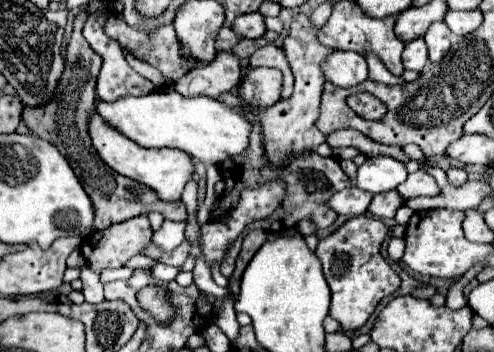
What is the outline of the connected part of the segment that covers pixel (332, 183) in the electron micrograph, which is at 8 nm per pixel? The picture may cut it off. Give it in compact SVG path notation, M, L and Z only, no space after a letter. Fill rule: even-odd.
M310 152L310 160L290 160L286 164L284 170L280 170L280 178L286 182L286 198L282 202L282 206L266 220L258 220L254 224L250 224L242 234L248 234L250 230L262 228L262 230L270 230L270 232L278 232L278 230L286 230L296 226L300 220L312 220L316 224L316 230L326 230L328 226L332 226L336 222L336 214L326 208L326 200L342 190L350 186L350 178L342 172L340 164L334 158L322 158L314 152ZM316 190L316 192L314 192Z

